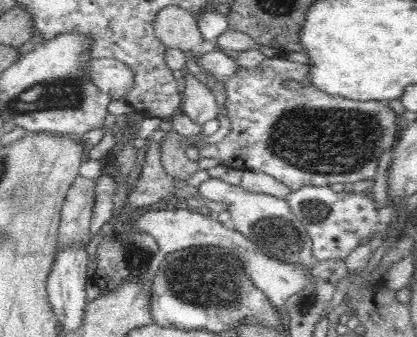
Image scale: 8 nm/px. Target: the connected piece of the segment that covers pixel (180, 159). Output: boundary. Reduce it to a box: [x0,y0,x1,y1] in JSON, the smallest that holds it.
[161,129,200,183]

